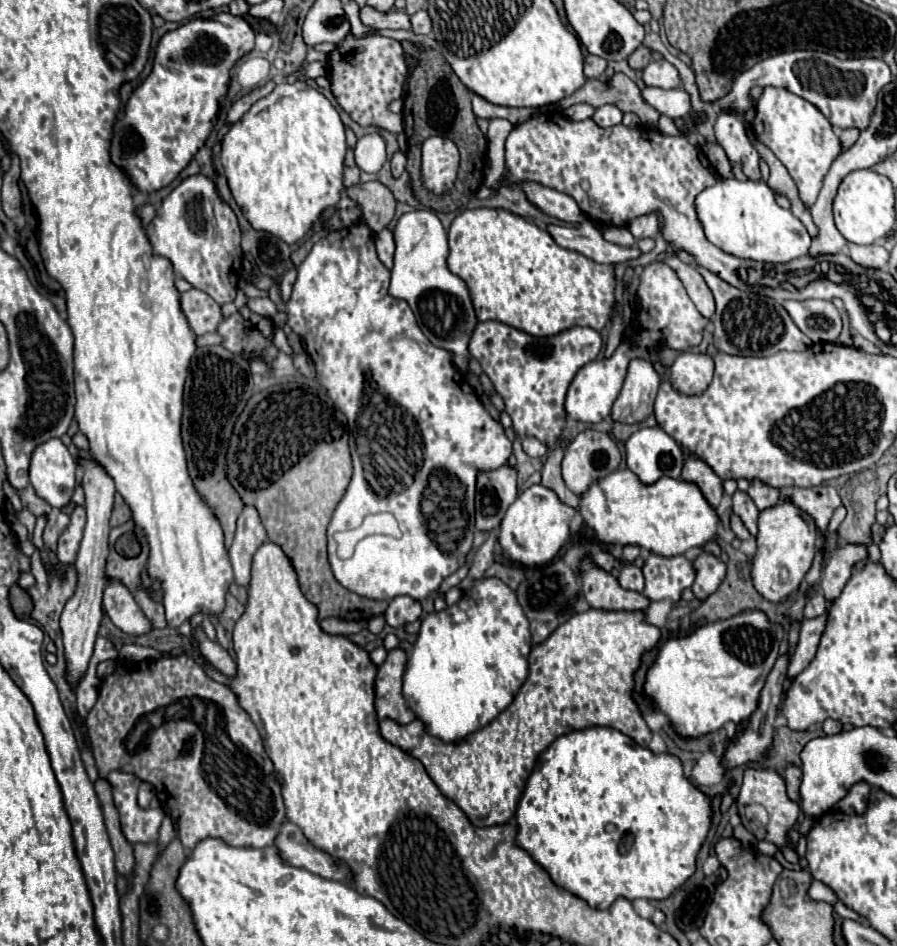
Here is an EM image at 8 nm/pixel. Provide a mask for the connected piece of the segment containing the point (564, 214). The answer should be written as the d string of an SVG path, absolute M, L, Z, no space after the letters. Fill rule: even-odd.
M521 182L519 188L525 192L527 200L539 210L543 210L547 216L553 216L563 222L573 222L573 224L586 219L583 212L579 210L577 202L563 192L547 188L539 182Z

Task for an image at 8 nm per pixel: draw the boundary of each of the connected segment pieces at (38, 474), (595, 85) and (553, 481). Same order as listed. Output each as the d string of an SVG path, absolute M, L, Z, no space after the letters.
M51 438L33 450L29 478L43 500L63 508L75 488L75 468L77 464L61 438Z
M615 74L609 82L601 80L587 80L575 94L563 98L557 106L559 110L567 110L573 104L591 104L591 106L603 106L603 104L615 104L623 112L635 112L645 128L655 128L659 120L659 112L647 102L643 102L639 88L635 82L631 82L625 74Z
M555 448L553 452L549 452L549 458L541 470L541 484L553 490L561 502L567 502L567 486L561 478L561 460L563 460L561 448Z

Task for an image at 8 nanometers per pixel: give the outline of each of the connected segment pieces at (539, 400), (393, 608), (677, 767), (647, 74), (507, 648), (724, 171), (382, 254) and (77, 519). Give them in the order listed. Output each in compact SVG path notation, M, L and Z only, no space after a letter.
M479 322L469 342L469 352L491 378L497 394L505 400L505 410L519 436L535 436L553 446L565 426L565 392L577 370L597 358L603 338L593 328L573 326L555 336L537 338L503 322Z
M411 596L393 598L385 610L385 620L393 628L415 622L415 620L419 620L419 616L421 616L421 604L417 600L413 600Z
M587 728L587 730L579 730L579 732L571 732L567 736L557 738L545 752L541 752L537 756L535 768L527 780L525 792L519 800L517 812L515 812L515 820L517 820L517 838L515 844L519 848L523 848L553 880L555 886L575 894L577 898L585 900L591 908L599 908L599 910L607 910L617 898L627 898L627 900L637 900L637 898L645 898L645 900L665 900L667 896L671 896L677 888L681 888L691 874L695 872L695 858L697 852L709 832L711 826L711 804L709 798L705 794L701 794L685 776L683 776L683 766L679 762L679 758L671 756L671 754L653 754L647 748L637 746L631 738L627 738L625 734L621 734L619 730L613 728Z
M655 60L645 66L643 82L645 82L645 86L675 88L681 84L681 78L679 78L679 72L675 70L675 66L671 66L667 60Z
M483 578L467 590L461 600L463 602L447 606L441 612L427 614L421 620L419 636L407 658L403 674L403 698L407 700L407 706L415 712L417 720L423 722L425 732L437 736L445 744L463 740L497 718L513 702L529 674L529 620L523 614L515 592L499 578Z
M713 142L713 144L705 144L701 150L707 154L709 162L717 168L717 172L719 172L723 178L733 178L731 162L729 162L729 158L727 158L725 150L723 150L717 142Z
M381 230L377 236L375 236L375 244L377 244L377 254L381 258L381 262L391 268L393 266L393 254L395 254L395 238L393 238L393 232L391 230Z
M75 506L73 514L71 514L71 524L67 526L63 536L59 538L59 546L57 546L57 558L63 564L73 564L75 554L79 550L83 526L85 526L85 508L83 506Z

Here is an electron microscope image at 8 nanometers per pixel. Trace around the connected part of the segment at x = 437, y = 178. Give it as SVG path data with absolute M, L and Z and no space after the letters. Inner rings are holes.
M429 136L423 142L423 184L427 190L441 194L451 190L459 168L457 144L445 136Z

